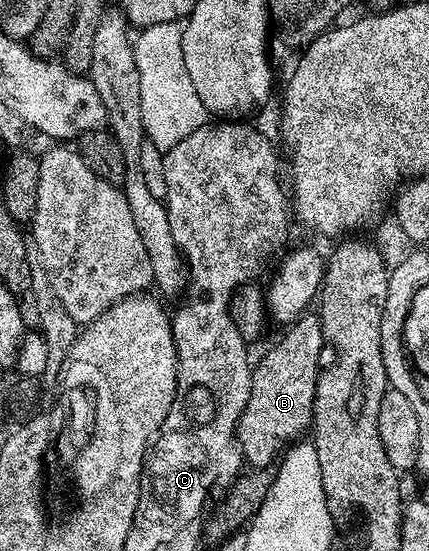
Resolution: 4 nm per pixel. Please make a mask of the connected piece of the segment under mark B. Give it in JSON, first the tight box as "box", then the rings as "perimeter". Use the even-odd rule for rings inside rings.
{"box":[242,313,326,468],"perimeter":[[[305,313],[284,328],[285,336],[252,368],[253,388],[242,420],[244,462],[250,468],[258,464],[268,468],[313,422],[315,385],[323,367],[321,347],[326,346],[321,321],[316,314]]]}

